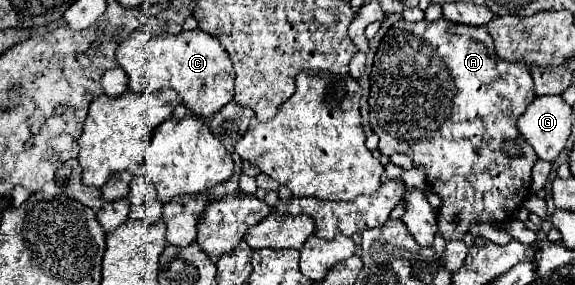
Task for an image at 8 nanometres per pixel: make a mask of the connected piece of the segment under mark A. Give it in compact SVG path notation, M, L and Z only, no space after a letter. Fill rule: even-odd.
M438 19L434 23L426 23L426 21L418 21L418 23L408 23L408 21L396 21L388 33L382 37L382 43L376 51L376 57L374 57L374 65L372 65L372 73L370 73L370 127L372 131L380 137L380 143L378 143L378 151L382 155L392 155L392 153L404 153L412 159L414 167L422 169L424 175L426 175L426 181L430 185L430 189L442 199L442 205L438 209L438 233L446 239L446 241L462 241L464 235L470 231L470 225L474 223L488 223L488 225L502 225L506 223L508 219L512 219L514 211L528 199L530 195L530 171L534 167L534 163L538 161L538 155L536 151L532 149L532 145L522 145L522 141L518 139L520 137L520 131L516 127L516 121L520 117L520 113L524 113L528 109L528 105L534 101L534 85L532 85L532 75L530 75L530 69L524 65L524 63L512 63L512 61L506 61L502 57L496 55L494 51L494 43L492 43L492 37L488 33L486 27L480 27L480 29L468 29L468 25L448 25L448 21L444 19ZM506 139L512 139L516 141L524 155L518 157L518 159L512 159L508 155L502 153L502 143ZM454 215L460 217L460 223L454 223Z

